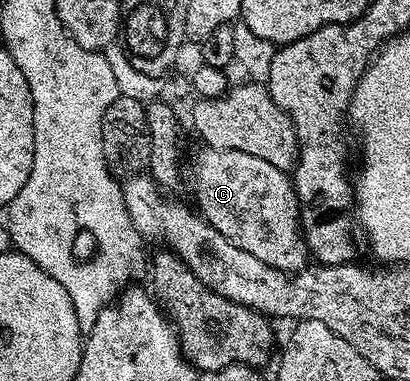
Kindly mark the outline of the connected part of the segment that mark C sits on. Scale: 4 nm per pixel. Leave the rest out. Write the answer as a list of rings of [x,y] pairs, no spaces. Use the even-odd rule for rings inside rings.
[[[203,146],[201,150],[194,159],[194,199],[198,202],[197,214],[207,219],[216,233],[228,237],[232,245],[244,249],[244,253],[252,253],[252,257],[260,257],[264,265],[272,265],[272,269],[287,273],[303,271],[308,265],[308,252],[306,243],[302,240],[300,204],[291,176],[276,169],[276,165],[268,165],[264,157],[252,157],[252,153],[217,151],[214,147],[207,146]]]

